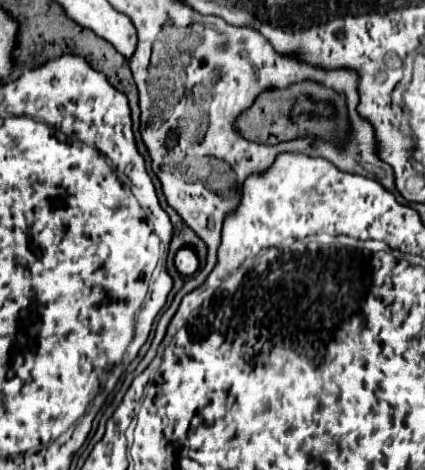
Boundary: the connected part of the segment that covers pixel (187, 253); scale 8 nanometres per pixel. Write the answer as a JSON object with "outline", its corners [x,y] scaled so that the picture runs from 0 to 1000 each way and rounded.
{"outline":[[[424,528],[414,549],[409,549],[409,566],[428,587],[452,587],[466,574],[466,549],[456,540],[452,528]]]}

